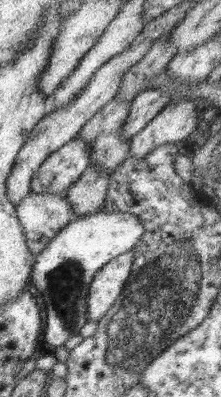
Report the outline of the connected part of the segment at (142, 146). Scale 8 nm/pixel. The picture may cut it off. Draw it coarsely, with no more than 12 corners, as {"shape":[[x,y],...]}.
{"shape":[[196,101],[167,105],[130,140],[128,156],[185,140]]}

